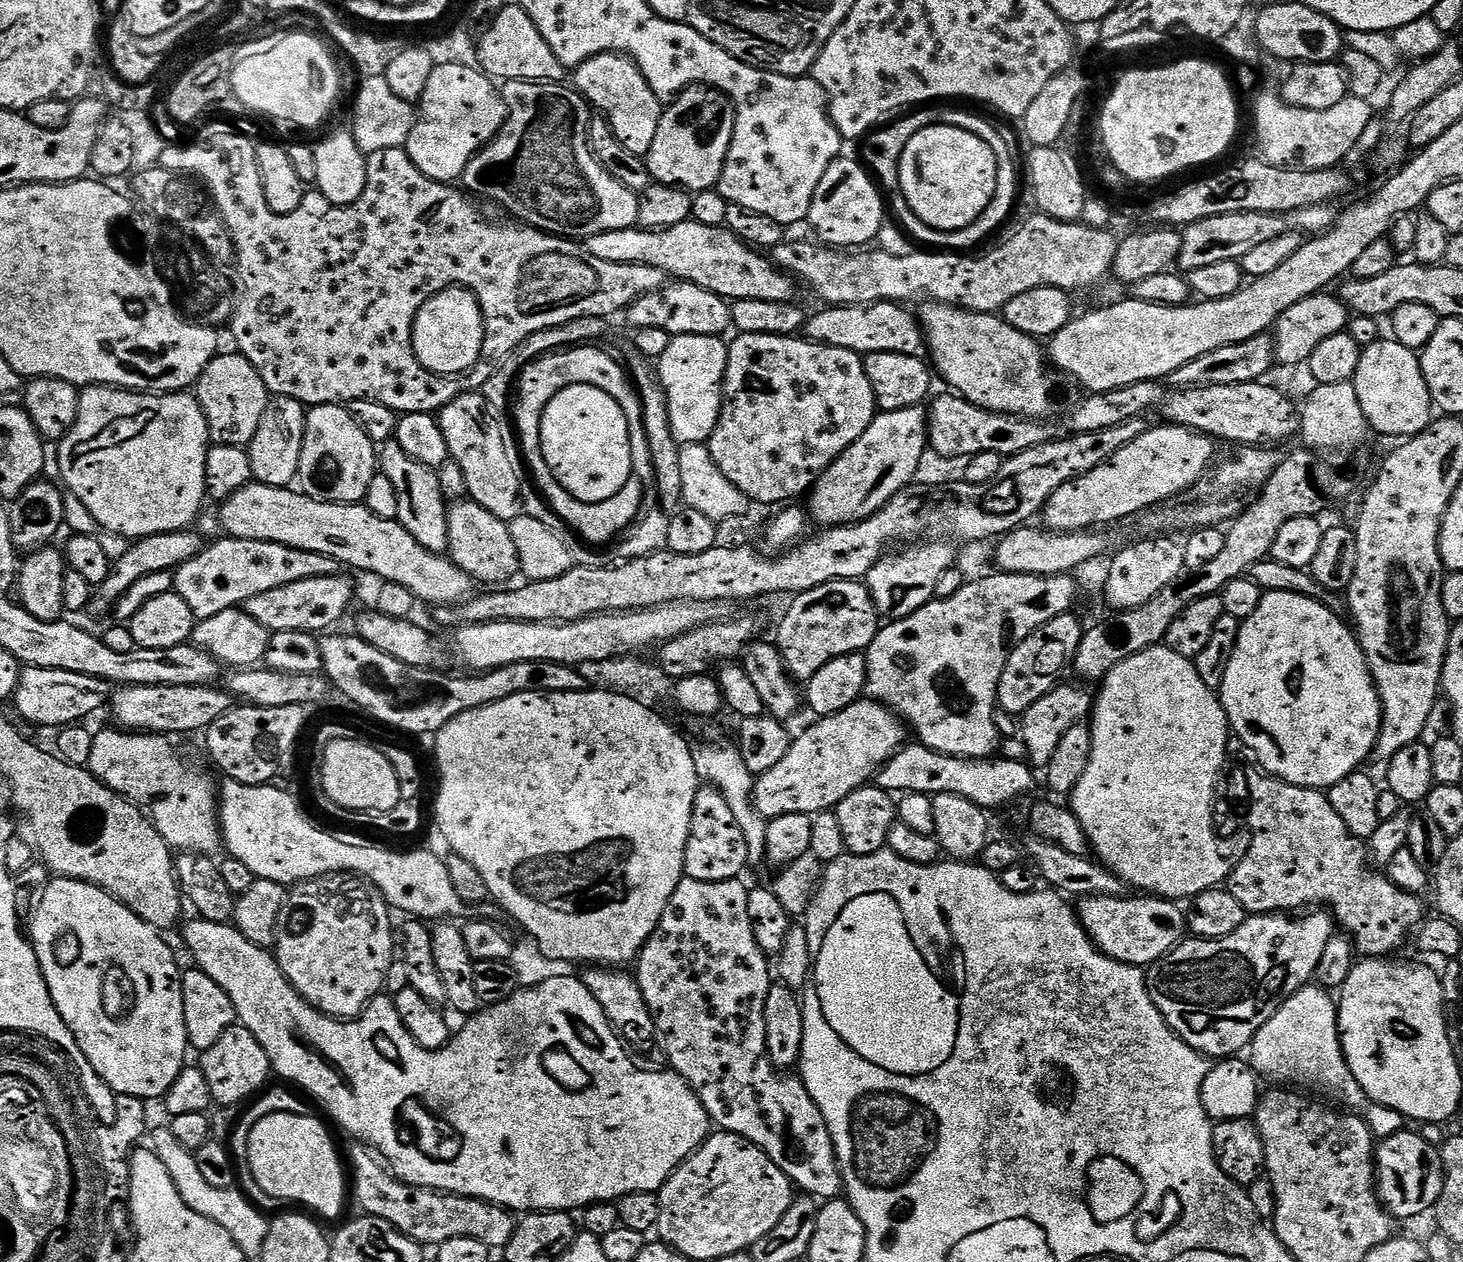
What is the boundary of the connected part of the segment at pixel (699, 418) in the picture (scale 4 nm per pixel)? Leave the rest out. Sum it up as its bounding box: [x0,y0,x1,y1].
[658,334,728,446]

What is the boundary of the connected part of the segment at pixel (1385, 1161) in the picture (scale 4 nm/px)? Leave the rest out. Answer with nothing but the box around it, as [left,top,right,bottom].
[1374,1130,1444,1221]

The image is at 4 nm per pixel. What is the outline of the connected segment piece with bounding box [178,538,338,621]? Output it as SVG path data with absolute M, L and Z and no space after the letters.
M223 539L212 542L217 544L209 543L203 552L178 569L180 597L186 606L190 606L197 621L214 618L214 614L222 614L222 610L240 608L254 598L254 594L266 594L266 590L278 590L278 586L302 582L306 578L331 576L338 568L336 561L322 554L303 552L274 542Z

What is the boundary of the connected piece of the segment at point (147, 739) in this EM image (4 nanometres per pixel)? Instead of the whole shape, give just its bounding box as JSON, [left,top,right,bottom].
[86,731,221,856]

